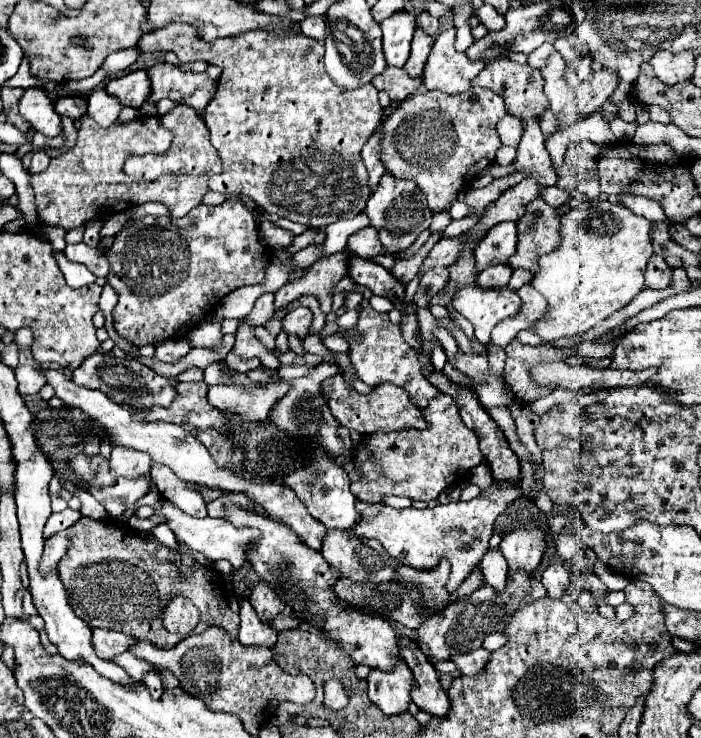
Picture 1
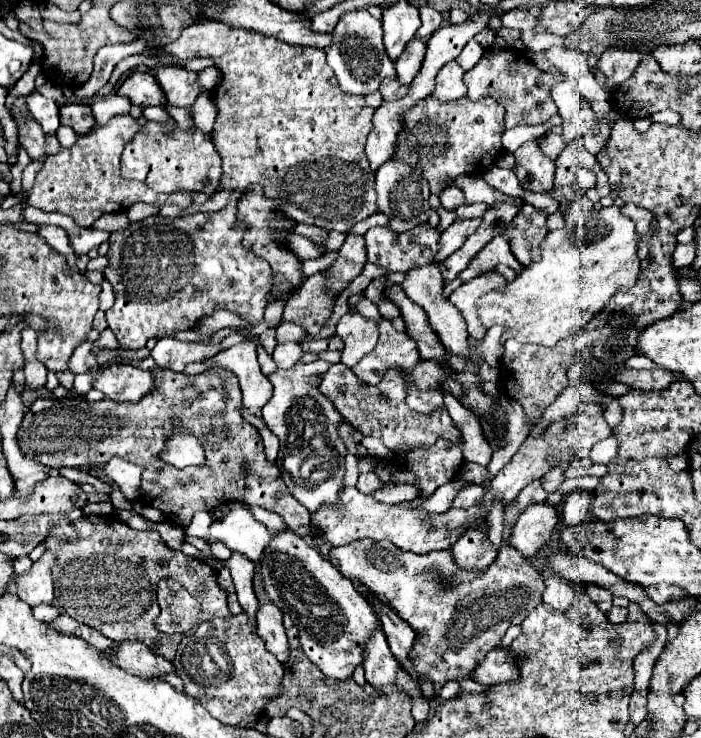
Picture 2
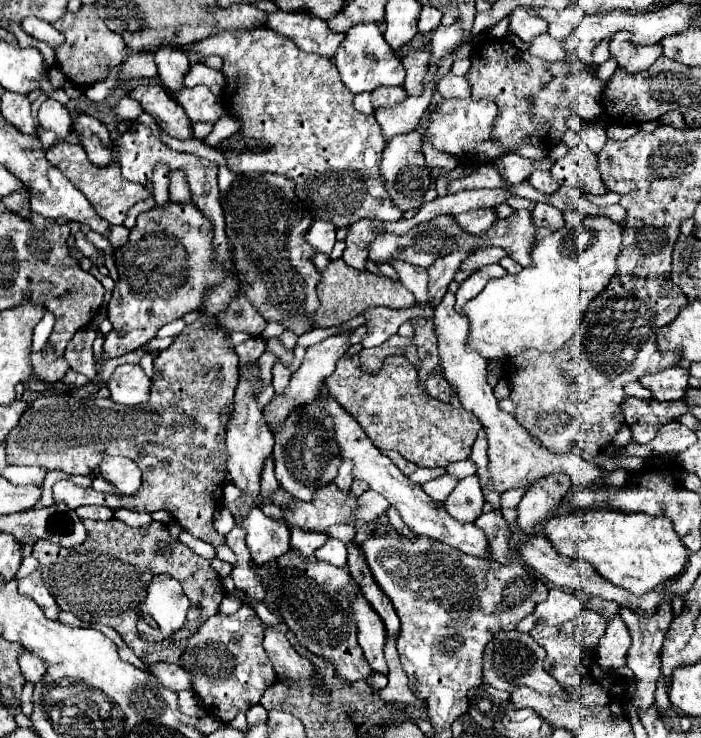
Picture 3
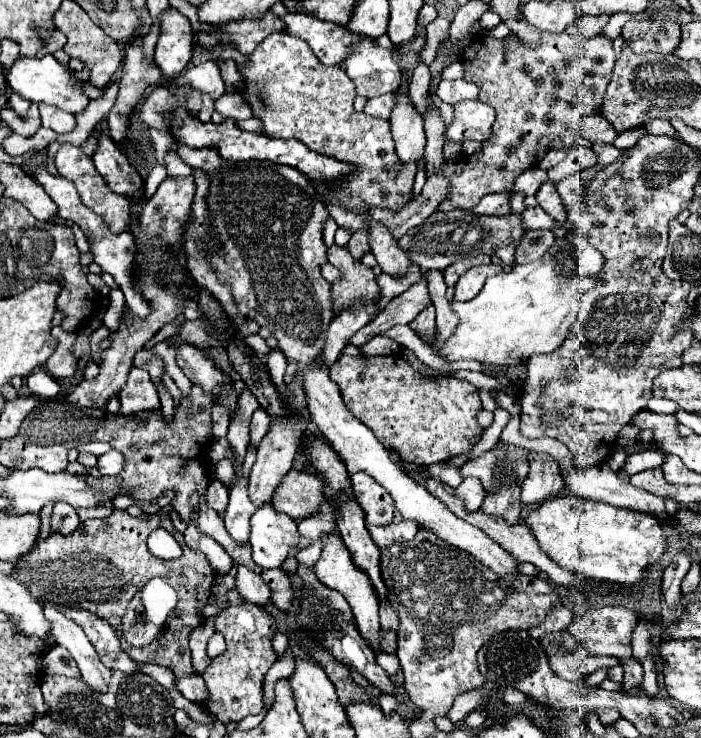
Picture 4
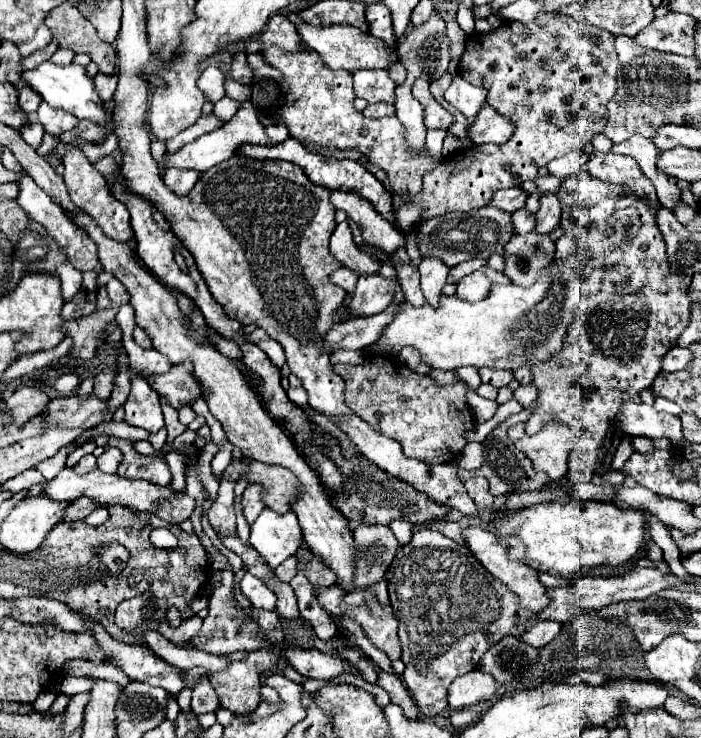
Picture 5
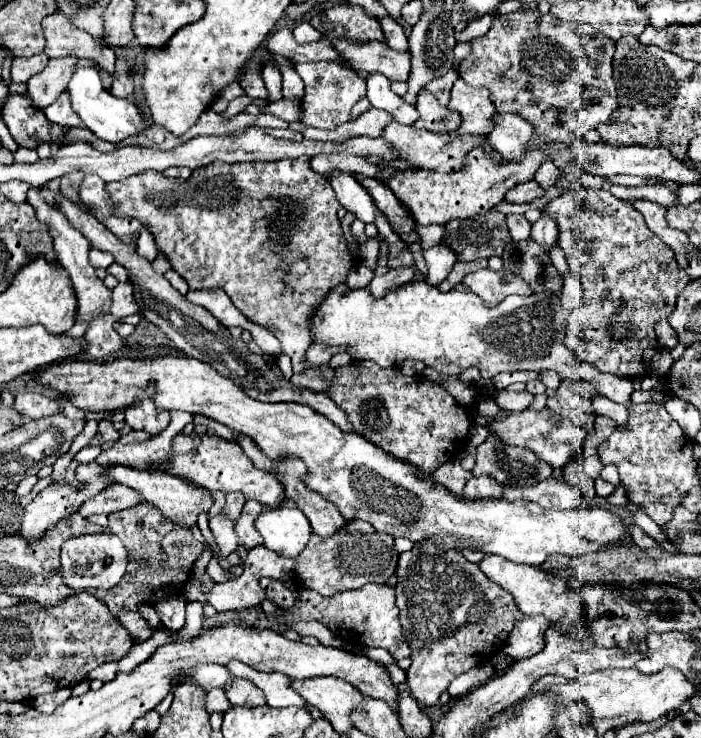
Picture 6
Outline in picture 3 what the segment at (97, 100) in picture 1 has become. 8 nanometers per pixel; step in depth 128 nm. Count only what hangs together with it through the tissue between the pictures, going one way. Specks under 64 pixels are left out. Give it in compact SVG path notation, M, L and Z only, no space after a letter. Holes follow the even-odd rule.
M122 96L112 110L114 110L114 116L120 120L136 120L142 114L140 104L128 96Z

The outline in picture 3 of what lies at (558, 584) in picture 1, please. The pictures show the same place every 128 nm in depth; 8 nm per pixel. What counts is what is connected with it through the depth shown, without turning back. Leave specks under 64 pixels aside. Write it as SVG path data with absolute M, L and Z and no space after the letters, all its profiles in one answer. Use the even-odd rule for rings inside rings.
M550 588L546 602L540 602L536 606L534 614L530 614L522 622L518 622L516 630L518 632L530 632L538 618L546 620L548 624L568 622L580 612L580 608L582 608L582 602L578 600L578 596L574 592L562 590L562 588Z

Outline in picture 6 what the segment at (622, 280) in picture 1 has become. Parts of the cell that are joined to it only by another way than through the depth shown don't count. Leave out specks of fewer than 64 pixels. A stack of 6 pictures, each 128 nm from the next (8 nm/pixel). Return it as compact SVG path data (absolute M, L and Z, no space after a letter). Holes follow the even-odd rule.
M424 280L396 288L380 300L374 300L368 288L350 290L340 284L312 318L312 336L314 342L346 344L354 360L372 360L382 368L400 366L402 360L412 358L442 374L460 374L470 366L478 366L486 380L500 372L540 372L550 368L564 378L590 380L600 394L628 410L634 406L634 386L630 380L602 374L591 364L576 360L566 348L566 312L562 310L560 294L512 294L498 306L488 308L476 294L458 290L440 292L438 288L428 288Z

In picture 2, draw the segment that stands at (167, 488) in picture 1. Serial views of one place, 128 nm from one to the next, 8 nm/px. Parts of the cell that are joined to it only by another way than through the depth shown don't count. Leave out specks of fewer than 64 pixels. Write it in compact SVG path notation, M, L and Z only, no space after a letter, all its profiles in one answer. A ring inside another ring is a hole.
M196 512L192 522L188 524L186 528L186 534L190 536L196 536L196 538L202 538L202 536L208 536L208 524L212 522L210 514L208 512Z

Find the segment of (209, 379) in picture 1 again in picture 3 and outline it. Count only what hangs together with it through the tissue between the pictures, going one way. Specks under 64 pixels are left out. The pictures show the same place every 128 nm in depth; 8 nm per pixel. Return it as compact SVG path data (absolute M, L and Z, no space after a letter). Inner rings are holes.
M276 362L274 368L272 368L272 386L274 386L276 396L284 394L290 378L292 378L292 372L290 372L282 362ZM318 396L310 404L304 404L288 414L280 426L274 428L274 462L276 462L276 480L284 490L288 490L294 498L310 502L318 488L324 488L334 482L338 476L338 468L344 462L340 458L338 442L334 438L334 422L332 416L324 408L326 396Z

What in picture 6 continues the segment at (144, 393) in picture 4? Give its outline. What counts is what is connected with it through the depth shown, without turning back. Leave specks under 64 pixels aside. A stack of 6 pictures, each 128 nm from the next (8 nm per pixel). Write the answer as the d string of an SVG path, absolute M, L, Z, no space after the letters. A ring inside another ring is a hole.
M138 400L126 408L126 424L132 430L144 430L150 434L160 434L170 422L168 412L160 412L152 400Z

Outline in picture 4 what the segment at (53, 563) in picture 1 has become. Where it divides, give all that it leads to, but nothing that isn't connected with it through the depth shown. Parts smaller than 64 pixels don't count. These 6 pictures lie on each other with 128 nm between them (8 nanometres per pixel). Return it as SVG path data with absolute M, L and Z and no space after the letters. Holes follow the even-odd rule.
M44 602L44 616L52 624L56 642L64 646L76 660L86 684L90 684L98 692L104 692L104 688L108 688L110 670L100 662L94 646L90 644L86 634L80 630L80 626L68 620L52 602Z

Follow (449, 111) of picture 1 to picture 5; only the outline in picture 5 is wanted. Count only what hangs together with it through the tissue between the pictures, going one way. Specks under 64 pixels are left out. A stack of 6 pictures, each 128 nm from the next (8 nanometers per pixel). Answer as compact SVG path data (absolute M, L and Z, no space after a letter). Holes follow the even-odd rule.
M484 104L478 116L474 118L468 136L474 144L488 144L488 142L504 144L512 136L512 132L514 132L512 124L504 120L494 108Z

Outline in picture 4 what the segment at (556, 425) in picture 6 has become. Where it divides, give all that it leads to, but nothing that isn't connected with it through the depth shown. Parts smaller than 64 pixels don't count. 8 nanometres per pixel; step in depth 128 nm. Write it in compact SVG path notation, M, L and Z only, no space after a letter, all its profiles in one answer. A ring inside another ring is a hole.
M532 464L528 478L522 484L522 506L542 504L548 498L556 496L564 488L564 478L556 472L556 464L548 464L548 468L540 468L540 464Z

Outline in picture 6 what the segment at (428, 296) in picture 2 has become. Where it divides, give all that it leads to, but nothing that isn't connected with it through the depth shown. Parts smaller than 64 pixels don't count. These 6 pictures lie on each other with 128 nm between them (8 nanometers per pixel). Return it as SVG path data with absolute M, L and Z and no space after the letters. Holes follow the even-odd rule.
M336 172L336 176L330 176L330 184L336 192L336 200L340 202L340 206L356 214L358 220L374 224L376 206L372 204L372 196L368 196L368 192L364 192L364 188L360 188L360 184L352 180L352 176L348 176L346 172Z

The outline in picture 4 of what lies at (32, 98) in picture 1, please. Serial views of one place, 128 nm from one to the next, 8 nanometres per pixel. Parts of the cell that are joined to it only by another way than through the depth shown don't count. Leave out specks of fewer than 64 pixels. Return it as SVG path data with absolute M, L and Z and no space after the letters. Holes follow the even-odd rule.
M38 104L40 106L40 118L42 118L42 126L54 130L56 134L66 134L72 132L76 126L76 120L72 114L64 112L58 106L50 106L50 104Z

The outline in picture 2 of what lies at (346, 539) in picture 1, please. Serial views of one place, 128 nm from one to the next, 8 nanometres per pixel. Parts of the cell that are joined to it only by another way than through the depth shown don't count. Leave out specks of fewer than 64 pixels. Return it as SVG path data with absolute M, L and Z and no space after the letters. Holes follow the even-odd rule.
M356 540L346 546L336 546L330 550L330 562L350 580L358 580L364 586L368 586L376 596L384 596L390 604L396 604L396 612L402 620L406 620L412 630L416 632L416 644L412 650L412 660L416 664L416 670L420 676L428 678L434 682L436 694L448 680L458 680L458 678L470 678L472 668L488 654L488 650L498 646L500 636L504 636L506 628L514 624L522 624L522 620L532 612L538 602L542 602L544 594L544 580L538 574L538 570L520 556L514 548L508 548L508 542L502 544L500 554L488 568L488 572L480 572L480 576L472 576L472 572L464 572L460 580L456 582L456 588L444 588L428 568L436 568L436 572L452 572L456 566L452 560L452 554L448 550L444 552L430 552L428 556L412 556L412 552L400 552L392 542L382 540Z

